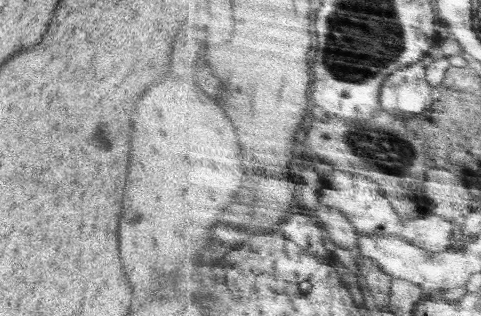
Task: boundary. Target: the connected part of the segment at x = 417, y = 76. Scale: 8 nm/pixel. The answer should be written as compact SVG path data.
M418 62L390 76L381 94L381 105L394 116L416 118L435 103L433 90L426 64Z

